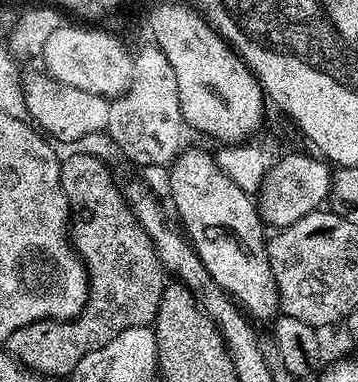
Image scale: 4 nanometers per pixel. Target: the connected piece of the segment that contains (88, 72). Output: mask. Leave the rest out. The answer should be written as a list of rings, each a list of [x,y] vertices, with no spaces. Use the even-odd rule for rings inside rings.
[[[60,26],[53,30],[45,42],[41,57],[47,75],[59,84],[73,86],[94,96],[114,98],[122,95],[129,87],[134,72],[132,53],[111,32],[102,32],[99,26]]]

